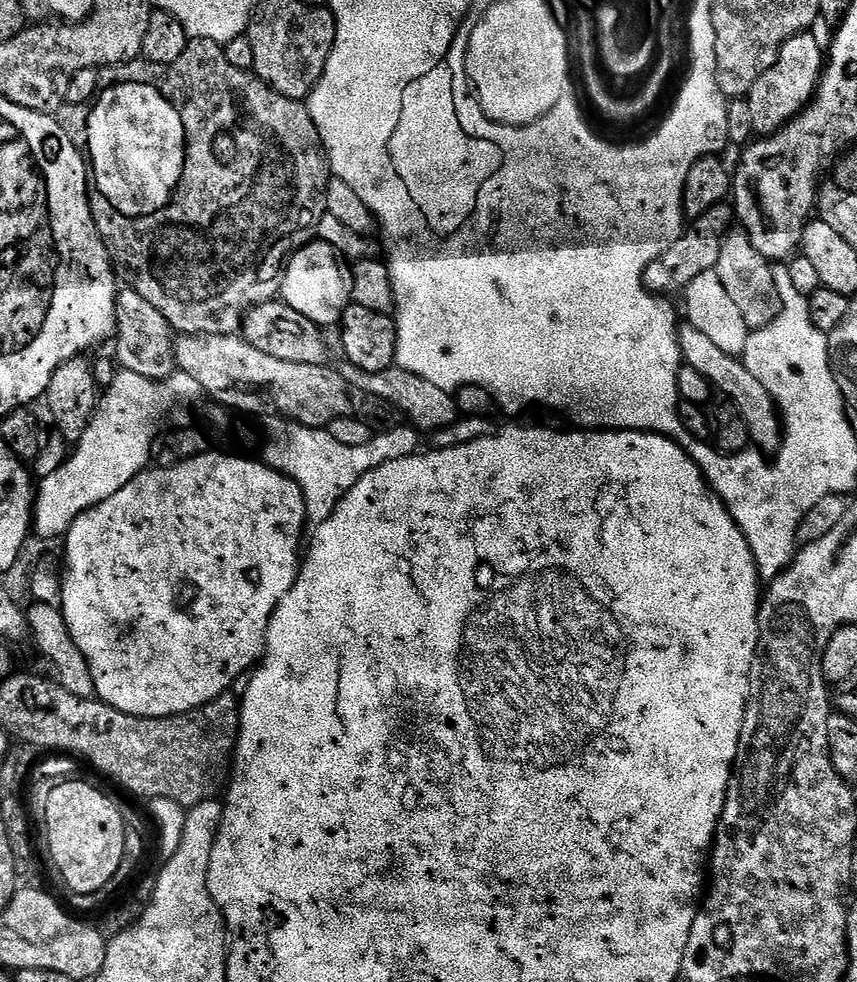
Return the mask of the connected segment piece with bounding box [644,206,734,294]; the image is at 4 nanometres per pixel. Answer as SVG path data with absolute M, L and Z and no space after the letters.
M728 206L711 208L710 210L706 210L706 214L695 217L670 247L658 258L654 258L654 262L650 262L650 266L644 272L644 287L653 294L668 294L664 292L678 292L680 294L694 282L694 278L706 271L715 269L716 263L718 262L720 242L724 239L725 232L729 231L731 224L728 223L733 223L733 220L733 209Z

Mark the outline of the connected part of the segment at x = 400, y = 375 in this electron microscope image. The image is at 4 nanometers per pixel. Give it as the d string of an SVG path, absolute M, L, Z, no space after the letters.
M344 362L339 365L338 371L352 388L361 388L366 394L374 394L374 398L382 398L399 415L401 412L408 419L405 421L421 433L437 432L458 419L456 404L452 401L453 393L442 386L434 386L434 382L426 382L426 378L418 378L418 374L410 374L410 370L393 366L381 372L363 372L353 364Z

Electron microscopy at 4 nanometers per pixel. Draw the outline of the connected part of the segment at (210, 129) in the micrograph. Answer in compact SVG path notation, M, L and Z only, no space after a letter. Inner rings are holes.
M192 38L183 47L188 51L188 60L196 60L196 64L204 64L204 60L208 60L208 76L224 76L224 80L220 80L220 84L224 84L224 92L200 92L200 100L196 100L196 104L192 104L192 108L188 108L188 132L190 132L192 138L196 138L198 132L204 134L206 136L206 150L202 150L200 154L192 154L196 158L184 158L180 162L179 176L172 185L173 192L170 196L167 196L165 205L157 212L116 214L116 212L112 212L110 206L104 206L100 202L100 196L96 196L96 208L92 212L92 217L94 218L94 226L100 235L100 240L106 246L108 256L112 260L113 272L123 283L124 280L128 283L126 285L131 291L137 292L142 298L146 298L147 302L150 302L150 305L154 306L155 310L166 318L166 322L172 327L173 333L230 335L241 331L245 312L251 312L253 308L260 307L261 304L266 303L268 300L277 299L280 291L280 277L288 257L297 248L313 243L315 236L312 235L315 234L316 227L323 220L326 220L328 211L326 206L326 186L330 179L330 165L322 138L314 126L312 116L307 107L301 101L291 100L282 94L278 94L266 82L262 82L260 77L253 71L243 72L234 66L230 66L230 62L226 62L224 49L218 42ZM225 134L230 134L232 141L236 144L236 154L227 162L216 157L216 139ZM267 172L272 172L269 174L268 180L260 180Z

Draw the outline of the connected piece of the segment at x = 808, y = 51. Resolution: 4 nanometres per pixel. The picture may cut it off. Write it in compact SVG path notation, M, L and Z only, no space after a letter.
M811 31L800 32L782 46L774 66L770 66L770 70L766 70L766 74L754 82L746 97L748 120L752 123L753 130L760 132L756 134L761 137L772 135L811 104L825 63L825 49L814 42Z

